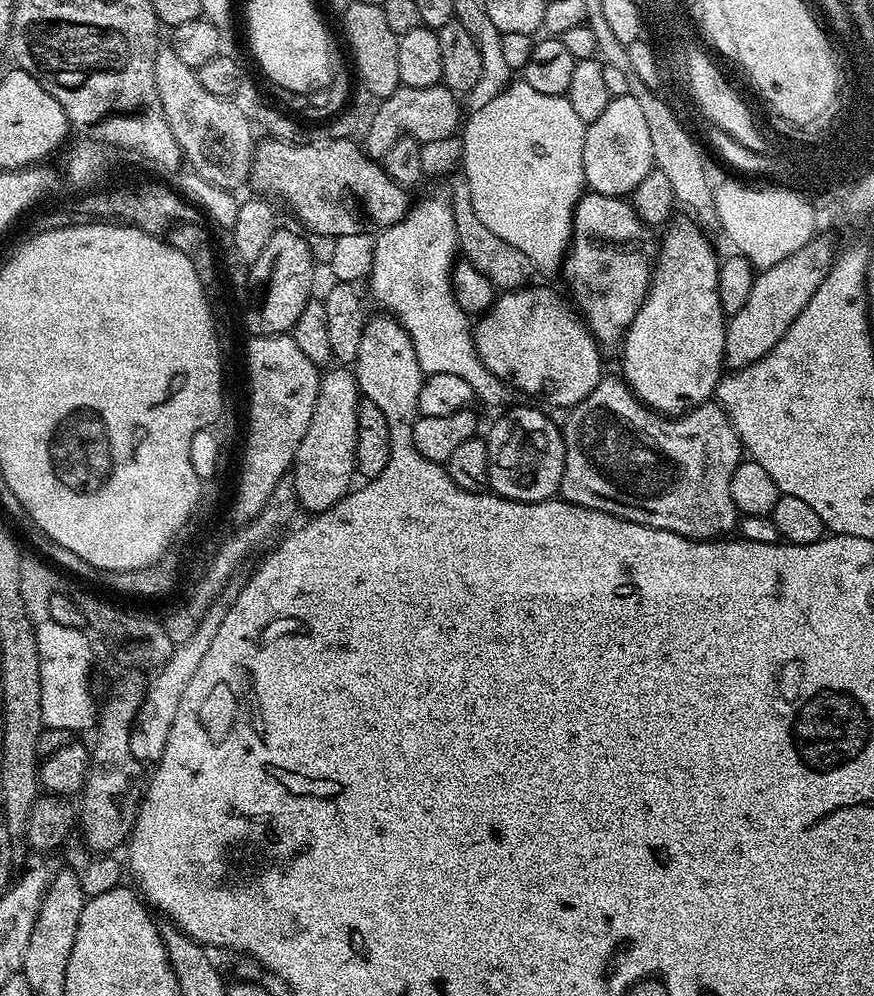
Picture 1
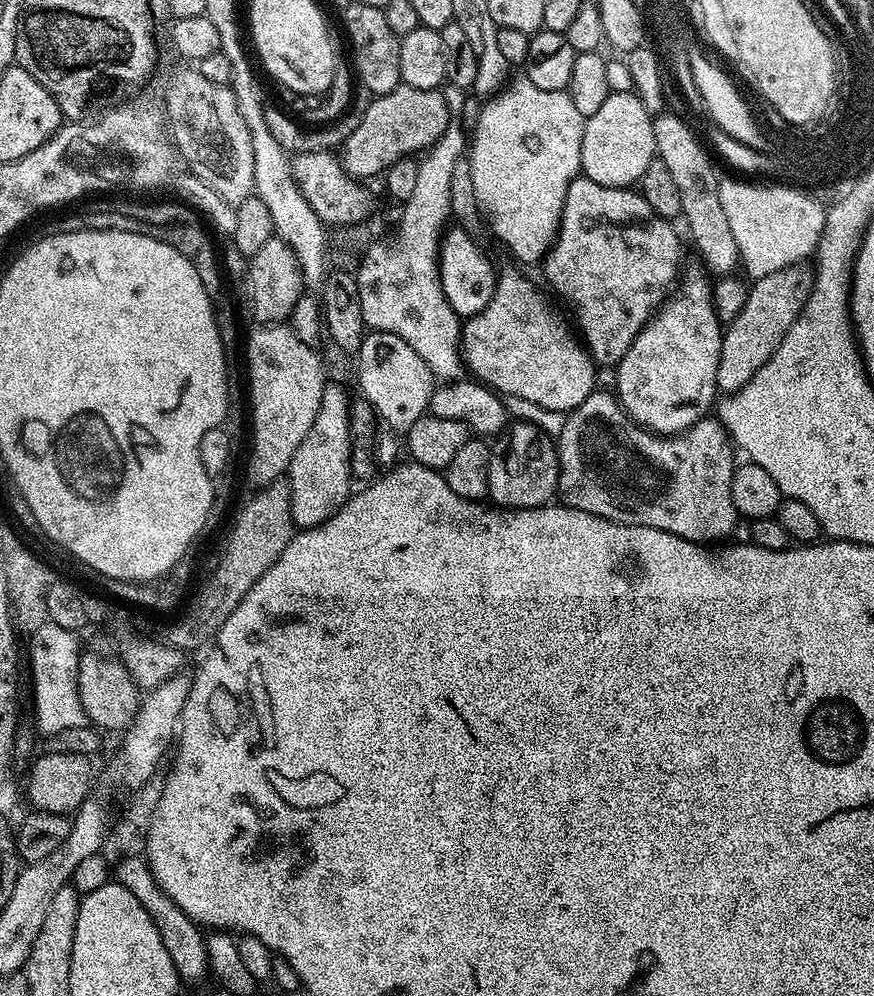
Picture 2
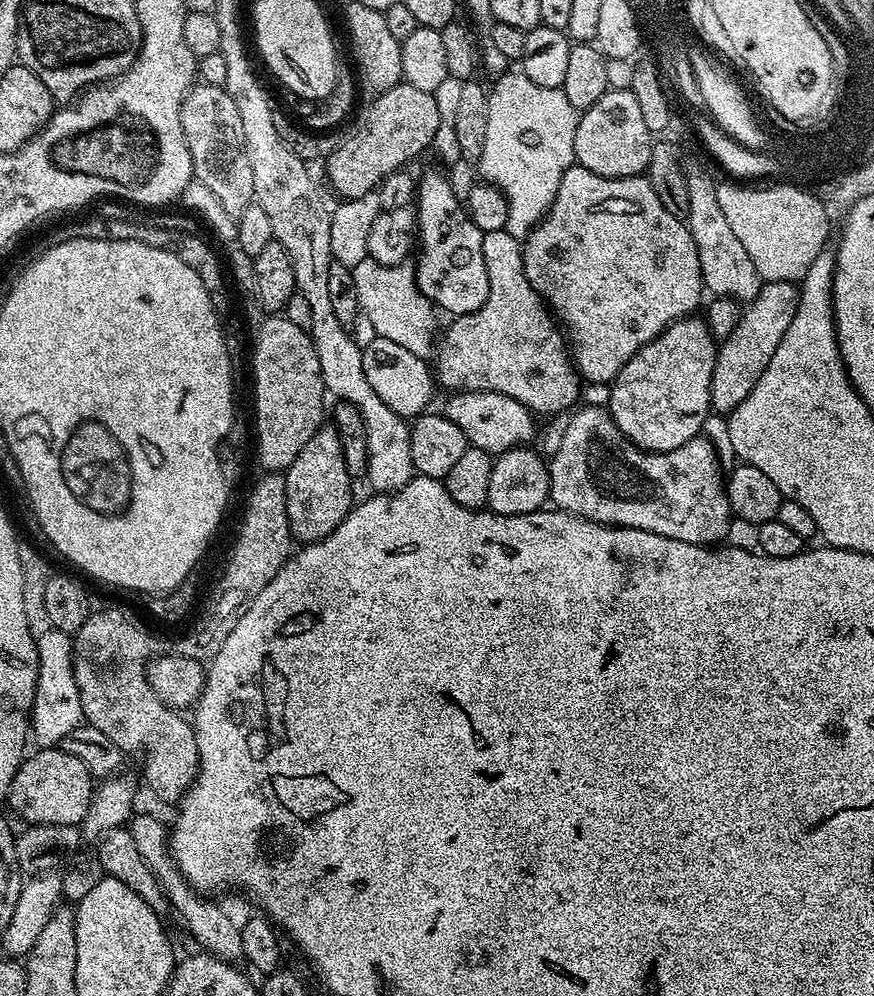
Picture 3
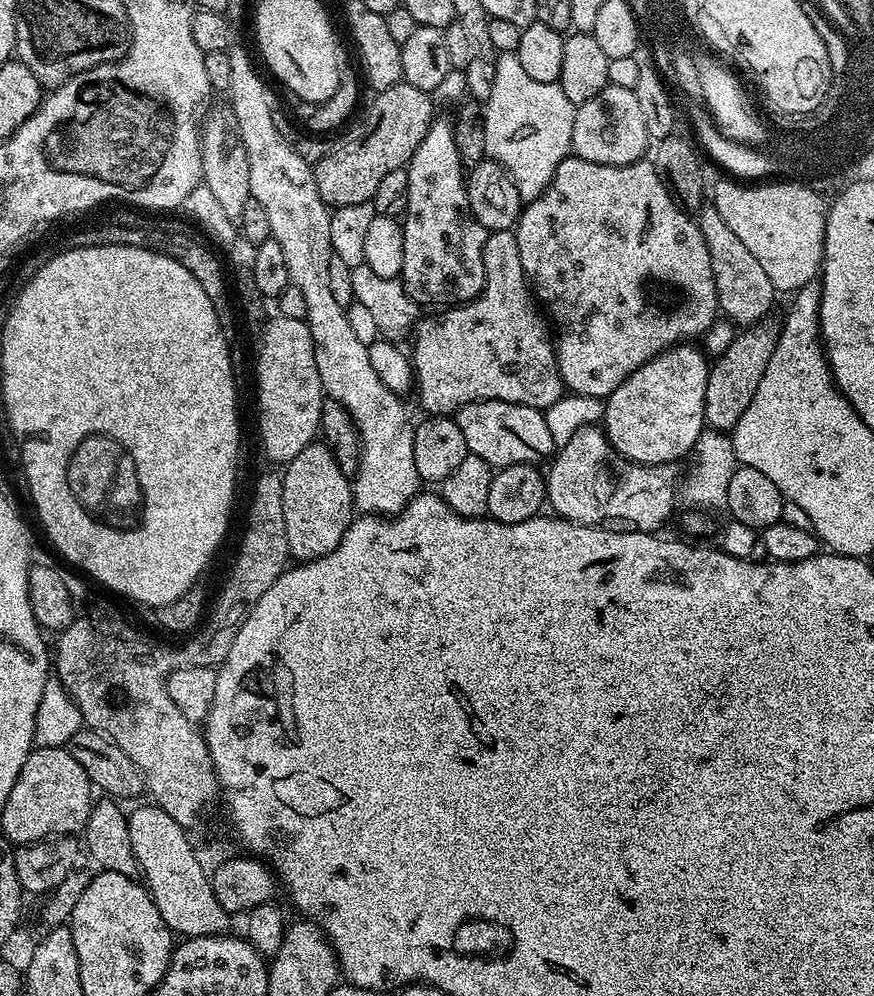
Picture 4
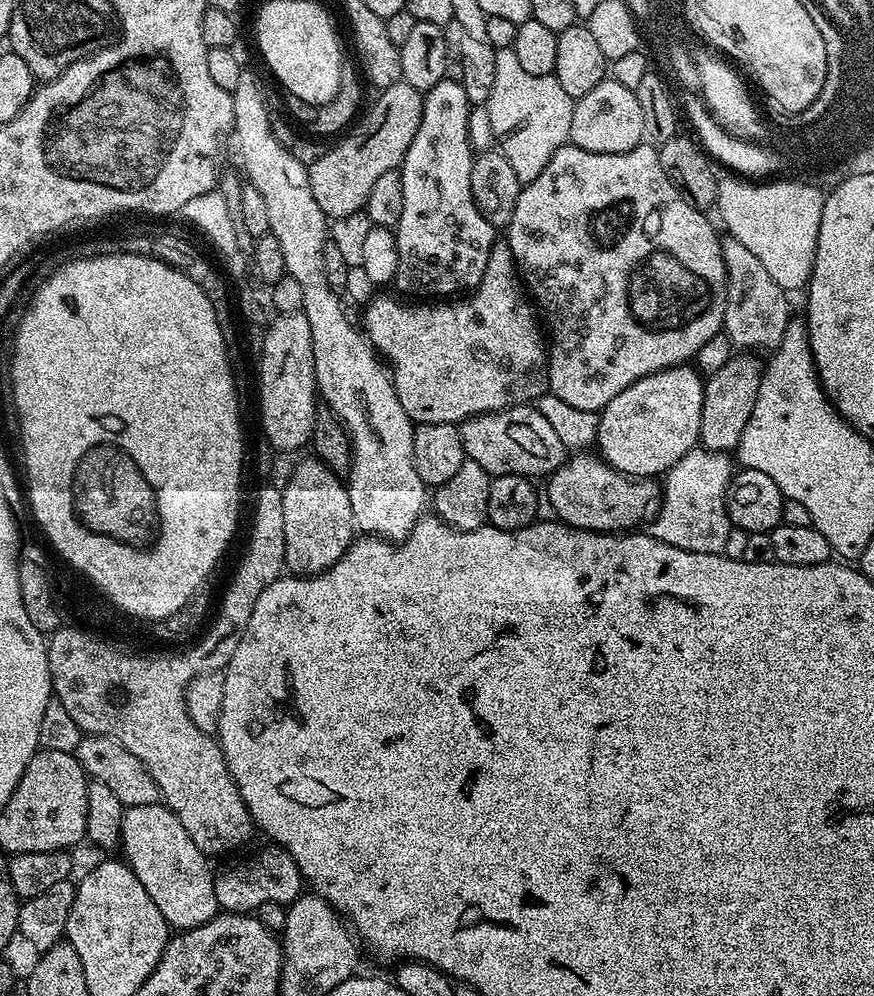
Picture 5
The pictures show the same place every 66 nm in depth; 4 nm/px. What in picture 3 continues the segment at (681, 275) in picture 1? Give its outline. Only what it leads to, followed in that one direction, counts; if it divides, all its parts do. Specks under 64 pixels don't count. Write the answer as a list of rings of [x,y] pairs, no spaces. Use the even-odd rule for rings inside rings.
[[[696,319],[675,320],[658,339],[642,346],[642,350],[638,350],[638,354],[634,354],[634,358],[630,358],[626,366],[622,366],[622,370],[611,383],[608,414],[618,430],[622,430],[624,437],[645,452],[678,450],[678,446],[697,439],[701,435],[703,422],[710,413],[712,399],[710,386],[706,381],[714,374],[718,344],[708,333],[707,323],[703,319]]]

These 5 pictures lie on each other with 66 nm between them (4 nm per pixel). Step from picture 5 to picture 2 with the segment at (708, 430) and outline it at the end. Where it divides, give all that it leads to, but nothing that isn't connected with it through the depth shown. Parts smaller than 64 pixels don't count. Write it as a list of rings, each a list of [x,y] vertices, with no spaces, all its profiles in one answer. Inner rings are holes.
[[[797,266],[787,268],[778,274],[766,274],[766,278],[755,281],[749,287],[746,306],[723,329],[720,338],[720,361],[715,387],[721,388],[721,393],[737,392],[770,362],[774,350],[782,346],[782,338],[786,338],[786,330],[794,326],[798,314],[808,301],[810,291],[810,272],[807,267]]]

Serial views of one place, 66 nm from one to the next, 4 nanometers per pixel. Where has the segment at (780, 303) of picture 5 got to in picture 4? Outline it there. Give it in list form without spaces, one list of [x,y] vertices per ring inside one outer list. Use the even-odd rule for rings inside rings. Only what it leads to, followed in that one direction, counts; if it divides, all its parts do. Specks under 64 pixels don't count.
[[[715,206],[701,207],[698,223],[702,230],[702,238],[706,238],[706,250],[710,250],[710,266],[720,303],[719,311],[737,326],[759,324],[771,313],[768,311],[771,310],[772,303],[778,299],[776,288],[766,275],[766,270],[762,270],[758,258],[750,254],[750,249],[734,235],[734,230],[730,230],[730,226],[722,222],[722,214],[718,214]]]

